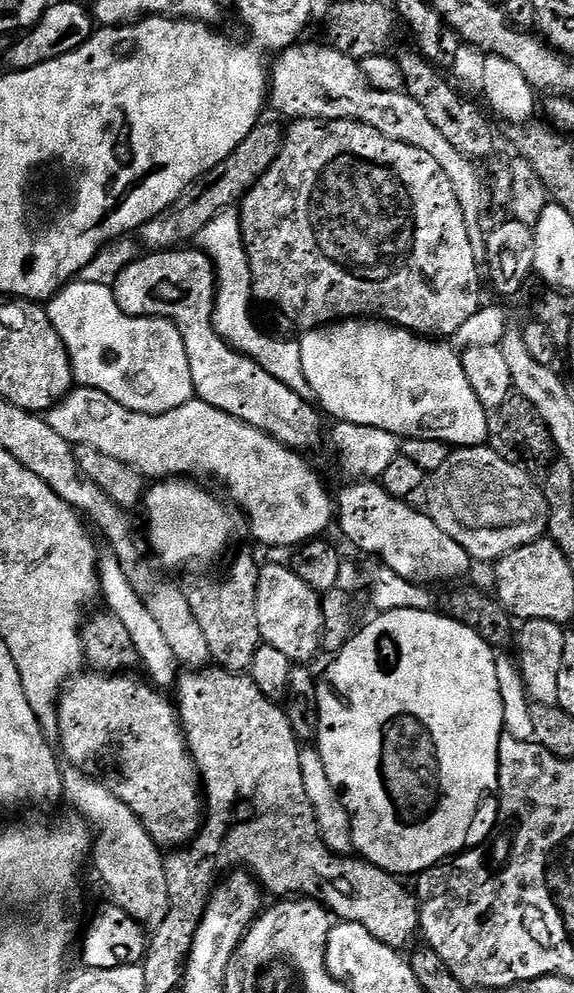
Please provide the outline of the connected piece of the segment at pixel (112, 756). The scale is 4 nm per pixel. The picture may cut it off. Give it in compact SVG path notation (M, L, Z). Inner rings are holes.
M84 670L84 671L81 671L79 674L71 677L68 683L64 685L60 693L58 707L56 709L56 726L58 729L58 741L60 740L60 744L61 744L61 745L59 744L59 747L62 749L62 752L63 752L62 747L64 747L65 754L68 755L70 759L72 759L71 763L75 765L75 767L81 770L93 770L92 768L100 768L103 766L104 760L108 760L109 770L112 772L116 772L116 784L114 783L114 790L116 794L120 798L122 798L122 800L126 802L126 804L130 806L132 810L134 810L137 818L139 818L139 820L141 820L141 822L144 824L144 829L146 829L146 831L150 834L150 836L154 838L154 842L158 845L159 848L161 848L161 850L175 850L175 849L182 848L191 844L192 839L194 839L194 837L200 833L201 824L204 823L204 809L206 805L205 805L204 798L202 795L202 781L200 779L200 771L198 771L198 769L196 768L196 763L194 762L194 758L192 757L192 755L190 754L190 750L188 749L188 740L184 736L184 726L183 724L180 723L180 714L175 703L173 703L173 701L169 699L169 697L167 700L167 698L164 697L167 695L165 695L165 693L161 691L161 689L149 683L147 679L142 678L142 680L139 680L138 677L132 676L132 675L136 675L136 674L105 674L102 672L95 672L93 670Z

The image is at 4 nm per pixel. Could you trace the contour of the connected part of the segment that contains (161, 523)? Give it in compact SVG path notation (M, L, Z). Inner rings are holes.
M164 478L153 484L156 485L147 489L142 501L142 512L148 515L146 540L150 548L152 543L152 548L156 551L155 559L167 569L166 567L178 567L183 560L222 555L236 528L236 520L232 517L233 509L223 499L220 501L214 493L199 488L196 485L199 483L188 478ZM187 504L196 505L189 510L188 516L180 516L180 508Z

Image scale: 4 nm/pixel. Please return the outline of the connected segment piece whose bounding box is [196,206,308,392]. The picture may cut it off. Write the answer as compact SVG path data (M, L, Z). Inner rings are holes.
M233 206L220 211L199 232L196 242L201 251L213 259L216 266L217 288L212 321L219 336L227 341L229 347L258 361L266 371L274 374L274 378L278 378L280 382L290 386L290 390L300 392L307 389L308 382L302 370L302 354L299 343L295 339L284 341L276 338L270 340L254 327L252 322L250 316L250 302L252 303L254 298L252 275L250 274L249 256L246 254L245 242L242 238L239 209Z

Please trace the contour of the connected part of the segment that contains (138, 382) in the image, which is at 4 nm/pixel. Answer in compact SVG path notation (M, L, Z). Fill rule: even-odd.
M79 278L65 284L51 297L47 301L46 311L64 344L136 344L132 346L130 356L124 358L118 356L116 346L112 346L108 354L116 356L106 356L104 380L92 380L87 387L110 394L110 398L130 410L155 416L193 399L196 387L190 374L190 358L186 348L182 348L182 334L173 320L163 316L128 316L118 306L116 293L111 287L84 282ZM164 344L180 344L180 352L172 354L168 360L162 356Z

